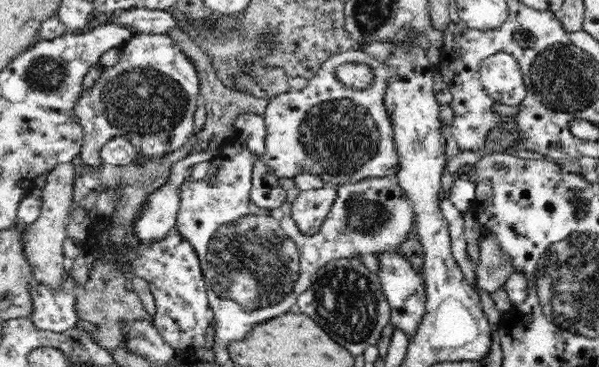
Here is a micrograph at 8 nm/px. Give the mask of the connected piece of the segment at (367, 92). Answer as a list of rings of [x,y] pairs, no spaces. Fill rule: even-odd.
[[[354,48],[329,57],[321,70],[308,79],[308,84],[302,90],[288,90],[271,97],[262,115],[267,131],[262,164],[268,168],[269,174],[278,179],[294,179],[296,175],[306,173],[320,177],[326,185],[334,187],[396,174],[399,170],[396,167],[399,164],[398,151],[393,140],[391,116],[383,106],[383,92],[387,88],[387,77],[390,75],[386,66],[377,64],[370,55]],[[344,63],[365,63],[373,71],[371,84],[363,90],[356,90],[340,82],[334,71]]]

